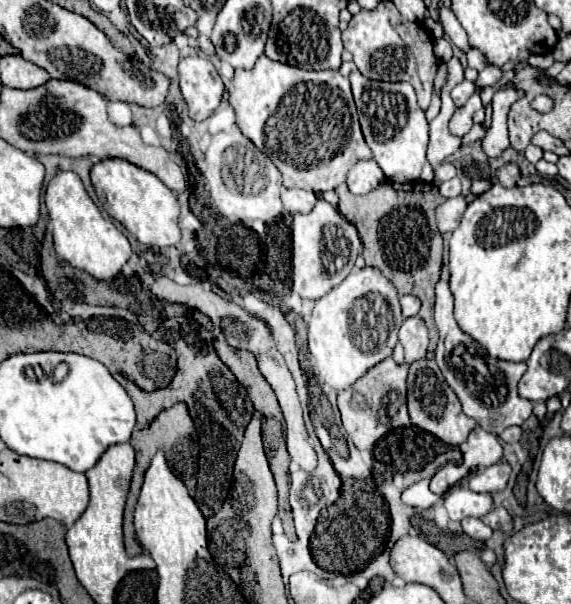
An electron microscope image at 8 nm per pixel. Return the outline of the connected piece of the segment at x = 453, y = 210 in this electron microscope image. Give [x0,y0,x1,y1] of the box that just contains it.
[437,196,467,234]

